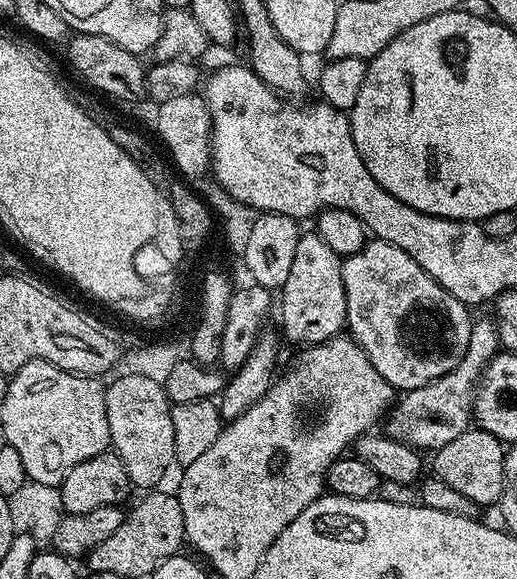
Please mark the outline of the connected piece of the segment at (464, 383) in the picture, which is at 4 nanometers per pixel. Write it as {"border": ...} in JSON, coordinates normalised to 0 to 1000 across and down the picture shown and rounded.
{"border":[[[921,549],[911,560],[907,603],[899,606],[894,623],[876,637],[868,637],[868,644],[845,651],[845,658],[830,658],[830,665],[814,665],[785,677],[747,718],[747,750],[805,775],[828,772],[828,781],[834,782],[868,769],[868,762],[892,755],[892,748],[907,743],[915,731],[919,670],[926,667],[926,653],[965,604],[965,570],[956,556],[948,549]]]}

